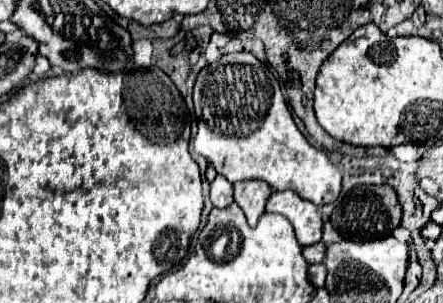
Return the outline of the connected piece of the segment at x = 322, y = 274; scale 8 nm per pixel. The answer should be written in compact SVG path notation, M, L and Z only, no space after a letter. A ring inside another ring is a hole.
M323 263L311 265L311 267L309 267L309 277L313 279L315 287L323 287L323 285L325 285L325 277L327 277L327 267L325 267Z

